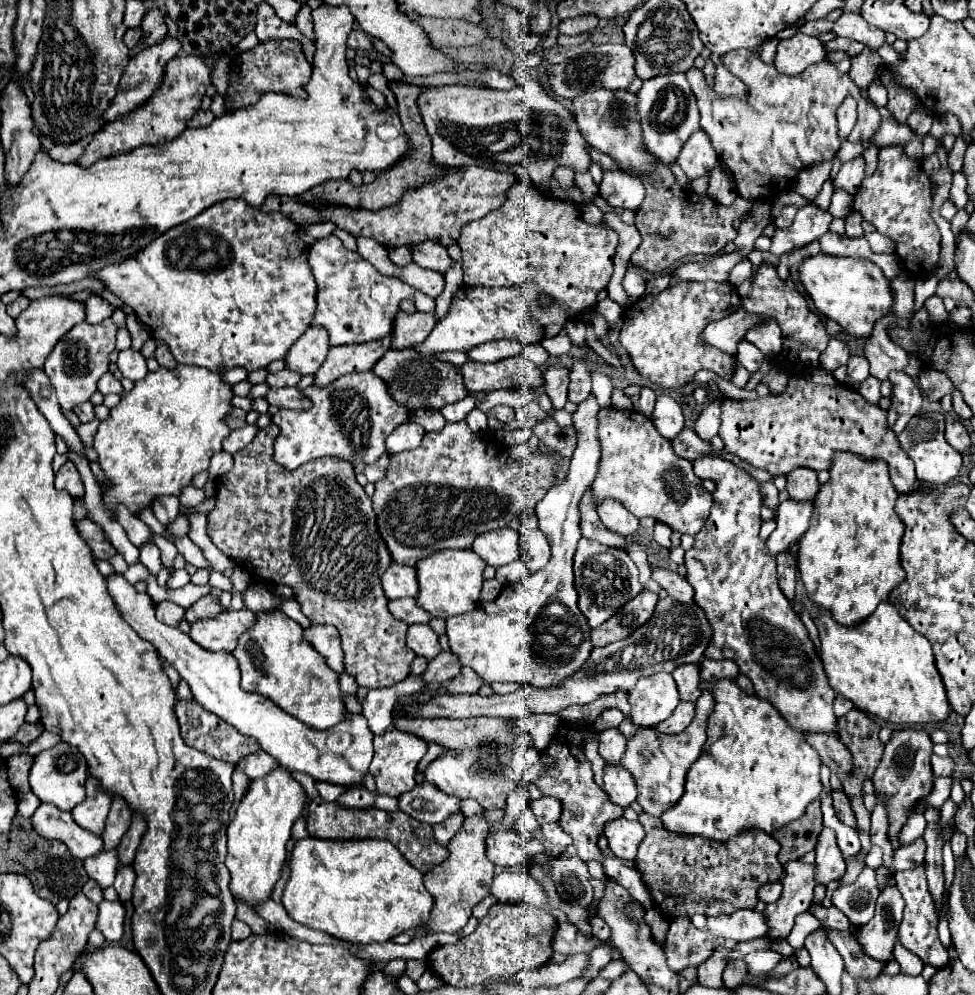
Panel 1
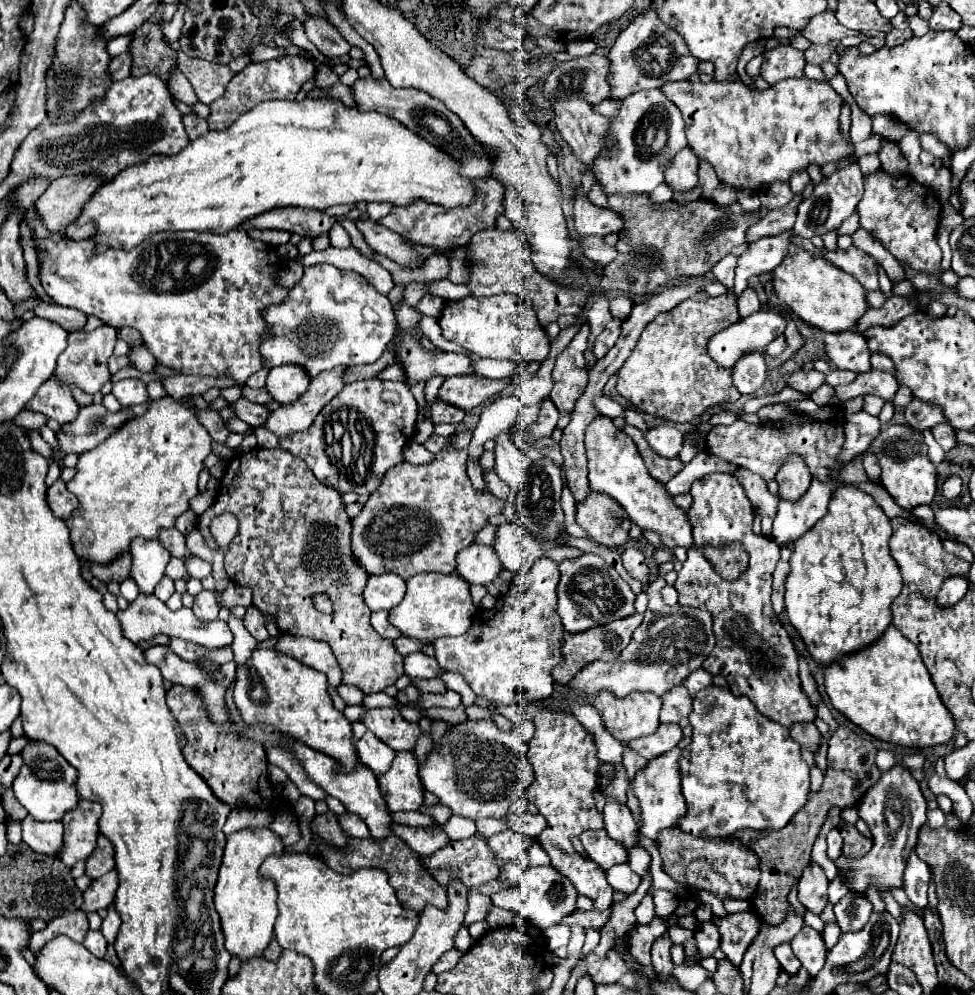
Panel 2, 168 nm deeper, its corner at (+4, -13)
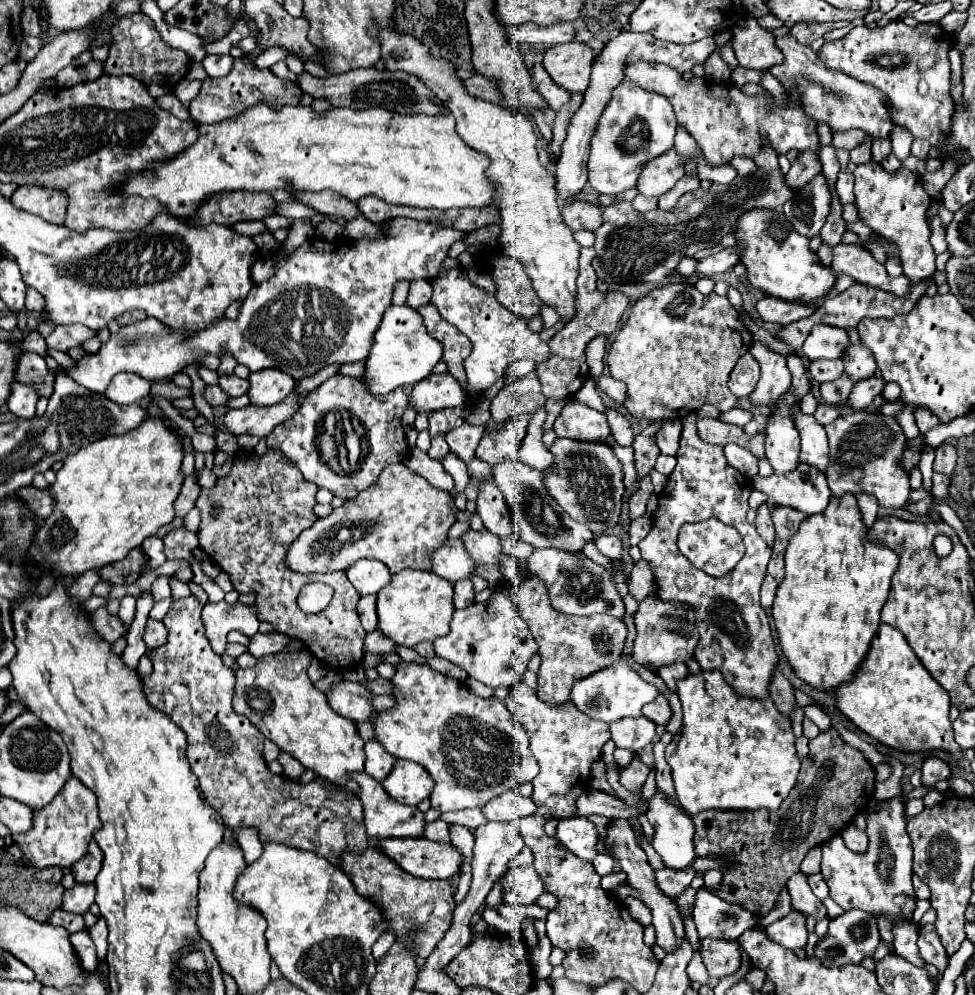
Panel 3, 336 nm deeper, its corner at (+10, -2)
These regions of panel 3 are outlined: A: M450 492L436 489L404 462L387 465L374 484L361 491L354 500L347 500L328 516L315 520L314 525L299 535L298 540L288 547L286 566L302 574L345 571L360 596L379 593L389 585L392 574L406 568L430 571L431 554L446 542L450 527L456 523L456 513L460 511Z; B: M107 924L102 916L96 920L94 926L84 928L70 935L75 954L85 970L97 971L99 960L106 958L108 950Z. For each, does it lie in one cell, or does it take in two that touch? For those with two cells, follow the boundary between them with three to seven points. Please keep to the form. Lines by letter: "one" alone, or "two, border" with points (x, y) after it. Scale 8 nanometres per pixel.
A: two, border (345, 572), (356, 560), (364, 557), (379, 560), (393, 573)
B: two, border (89, 928), (89, 934), (99, 959)

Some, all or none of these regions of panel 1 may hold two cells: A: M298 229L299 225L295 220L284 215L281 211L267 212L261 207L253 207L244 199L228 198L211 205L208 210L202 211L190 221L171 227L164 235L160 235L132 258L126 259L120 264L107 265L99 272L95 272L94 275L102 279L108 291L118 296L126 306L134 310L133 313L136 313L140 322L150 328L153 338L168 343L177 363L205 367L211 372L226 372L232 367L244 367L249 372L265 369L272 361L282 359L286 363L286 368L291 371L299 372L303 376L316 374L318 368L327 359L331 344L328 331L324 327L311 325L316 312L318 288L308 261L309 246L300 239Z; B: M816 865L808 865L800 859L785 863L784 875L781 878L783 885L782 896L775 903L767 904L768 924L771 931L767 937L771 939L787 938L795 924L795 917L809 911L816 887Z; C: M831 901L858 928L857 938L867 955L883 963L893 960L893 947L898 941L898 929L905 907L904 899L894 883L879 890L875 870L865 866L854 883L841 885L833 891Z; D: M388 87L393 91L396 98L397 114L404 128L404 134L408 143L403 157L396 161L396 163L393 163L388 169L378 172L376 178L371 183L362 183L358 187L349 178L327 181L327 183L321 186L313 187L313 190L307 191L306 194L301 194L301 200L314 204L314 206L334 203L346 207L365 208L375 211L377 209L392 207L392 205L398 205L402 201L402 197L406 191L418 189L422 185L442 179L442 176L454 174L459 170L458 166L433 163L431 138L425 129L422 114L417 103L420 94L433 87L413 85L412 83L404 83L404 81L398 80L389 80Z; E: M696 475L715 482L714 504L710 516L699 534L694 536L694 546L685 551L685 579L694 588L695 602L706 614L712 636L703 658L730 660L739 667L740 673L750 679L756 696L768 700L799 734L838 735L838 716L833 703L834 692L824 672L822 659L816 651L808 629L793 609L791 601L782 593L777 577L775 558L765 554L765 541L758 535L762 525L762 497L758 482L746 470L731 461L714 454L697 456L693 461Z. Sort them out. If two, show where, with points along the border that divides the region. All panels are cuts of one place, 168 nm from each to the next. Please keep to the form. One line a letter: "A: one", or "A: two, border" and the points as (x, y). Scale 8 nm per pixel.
A: two, border (310, 324), (291, 345), (284, 355), (284, 359)
B: one
C: two, border (881, 890), (874, 906), (874, 913), (867, 922), (858, 928)
D: one
E: one

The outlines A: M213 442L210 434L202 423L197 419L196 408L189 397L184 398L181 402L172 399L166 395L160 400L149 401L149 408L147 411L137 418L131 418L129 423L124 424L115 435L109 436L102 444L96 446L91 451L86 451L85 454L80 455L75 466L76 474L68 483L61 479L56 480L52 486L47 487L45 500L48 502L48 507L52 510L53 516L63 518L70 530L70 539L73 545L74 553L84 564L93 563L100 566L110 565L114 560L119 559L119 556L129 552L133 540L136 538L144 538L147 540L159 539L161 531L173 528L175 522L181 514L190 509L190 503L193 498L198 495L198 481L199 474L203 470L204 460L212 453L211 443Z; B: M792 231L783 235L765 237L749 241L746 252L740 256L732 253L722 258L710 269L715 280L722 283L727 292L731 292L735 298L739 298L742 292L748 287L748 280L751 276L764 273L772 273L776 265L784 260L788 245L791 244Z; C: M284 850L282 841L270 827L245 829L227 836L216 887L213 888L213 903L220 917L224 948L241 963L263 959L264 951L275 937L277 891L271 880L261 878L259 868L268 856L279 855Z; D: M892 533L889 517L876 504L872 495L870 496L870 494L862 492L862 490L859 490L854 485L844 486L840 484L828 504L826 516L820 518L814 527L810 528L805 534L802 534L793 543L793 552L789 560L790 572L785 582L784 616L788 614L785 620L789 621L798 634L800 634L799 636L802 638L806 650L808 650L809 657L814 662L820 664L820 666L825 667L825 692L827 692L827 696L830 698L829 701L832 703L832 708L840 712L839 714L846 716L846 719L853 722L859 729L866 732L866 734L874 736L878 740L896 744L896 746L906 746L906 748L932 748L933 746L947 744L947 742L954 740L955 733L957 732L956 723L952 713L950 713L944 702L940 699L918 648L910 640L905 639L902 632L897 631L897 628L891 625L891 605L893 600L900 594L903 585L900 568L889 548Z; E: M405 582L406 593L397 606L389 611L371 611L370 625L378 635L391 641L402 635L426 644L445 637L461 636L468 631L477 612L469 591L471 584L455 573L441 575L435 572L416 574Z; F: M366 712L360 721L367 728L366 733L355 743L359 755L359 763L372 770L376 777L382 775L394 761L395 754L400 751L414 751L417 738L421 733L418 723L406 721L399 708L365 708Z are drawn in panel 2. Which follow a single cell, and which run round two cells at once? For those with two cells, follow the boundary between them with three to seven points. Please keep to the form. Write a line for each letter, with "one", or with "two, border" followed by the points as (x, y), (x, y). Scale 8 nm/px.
A: two, border (67, 483), (65, 486), (76, 498), (76, 506), (65, 519)
B: two, border (737, 257), (735, 267), (732, 270), (734, 287)
C: one
D: two, border (891, 625), (871, 644), (852, 653), (847, 653), (825, 667)
E: two, border (389, 611), (388, 622), (401, 634)
F: two, border (367, 731), (369, 730), (397, 751)

